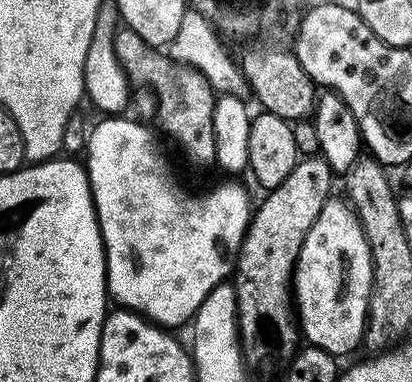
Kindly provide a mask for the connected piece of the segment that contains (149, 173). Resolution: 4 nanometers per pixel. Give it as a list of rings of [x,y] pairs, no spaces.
[[[105,118],[102,120],[101,123],[98,124],[97,127],[94,128],[93,131],[89,134],[89,162],[87,161],[87,173],[89,176],[89,188],[93,192],[93,206],[95,209],[97,209],[97,224],[101,228],[101,239],[105,241],[105,272],[107,275],[107,290],[108,293],[111,295],[112,301],[113,298],[115,301],[117,301],[117,304],[120,304],[124,309],[126,310],[135,310],[139,314],[144,314],[146,318],[149,319],[150,322],[156,322],[158,326],[162,328],[177,328],[173,326],[181,326],[190,321],[196,315],[197,309],[201,307],[203,304],[203,300],[207,295],[210,294],[211,291],[214,290],[219,285],[222,285],[226,281],[225,278],[234,273],[235,270],[235,263],[237,261],[237,256],[241,252],[241,243],[245,240],[245,231],[249,228],[249,223],[251,221],[251,206],[249,208],[249,194],[247,191],[244,190],[243,187],[240,186],[239,183],[237,183],[237,180],[229,180],[233,182],[225,182],[222,184],[222,186],[217,186],[214,188],[214,190],[209,190],[206,192],[206,194],[192,194],[189,190],[184,190],[183,187],[180,186],[179,183],[177,183],[177,178],[175,175],[173,175],[173,170],[171,167],[169,167],[169,162],[167,159],[164,158],[163,155],[161,155],[161,150],[159,147],[157,147],[157,138],[155,135],[152,134],[151,131],[148,130],[147,127],[144,126],[141,122],[132,122],[129,118]]]

